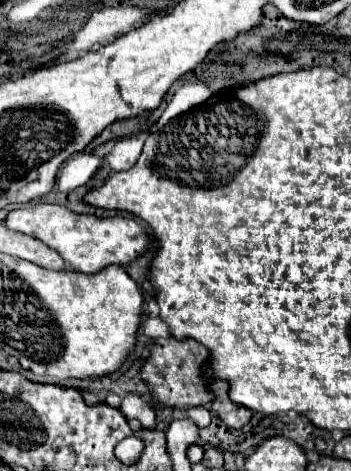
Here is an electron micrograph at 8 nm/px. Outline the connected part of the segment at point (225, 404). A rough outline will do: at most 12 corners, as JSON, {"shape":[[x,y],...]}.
{"shape":[[214,380],[212,408],[230,428],[244,428],[254,412],[234,404],[230,384]]}

